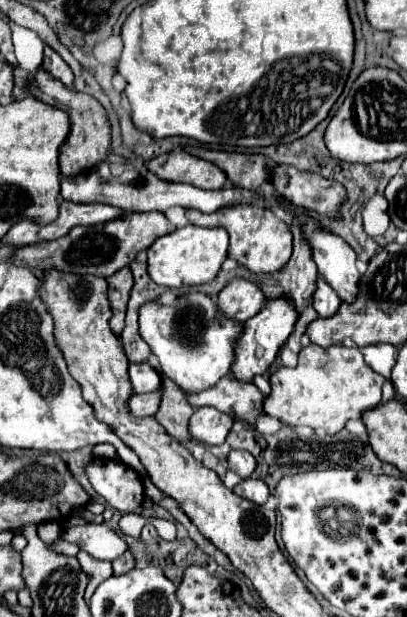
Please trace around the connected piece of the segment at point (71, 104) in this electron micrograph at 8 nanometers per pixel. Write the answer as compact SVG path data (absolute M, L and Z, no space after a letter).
M39 67L33 73L33 79L31 79L27 91L33 97L37 97L39 101L43 101L47 105L53 105L53 107L59 107L59 109L67 111L67 115L69 115L71 129L69 129L69 135L67 135L65 143L59 149L61 173L77 175L85 169L95 167L97 163L101 163L105 159L105 155L109 151L109 143L111 143L111 129L109 129L109 123L107 123L107 117L105 117L105 109L101 107L101 103L95 97L91 97L87 93L67 89L61 81L57 81L53 75L49 75L43 67Z

